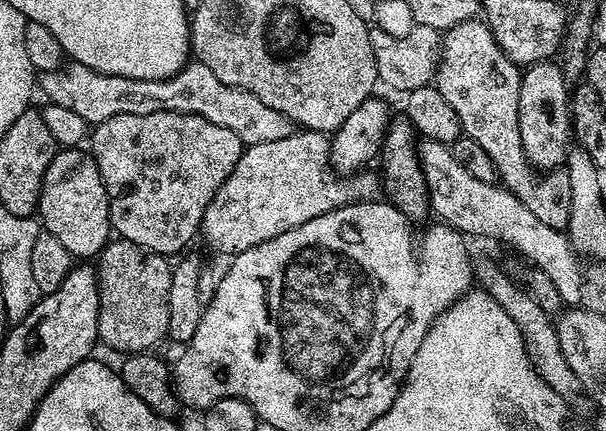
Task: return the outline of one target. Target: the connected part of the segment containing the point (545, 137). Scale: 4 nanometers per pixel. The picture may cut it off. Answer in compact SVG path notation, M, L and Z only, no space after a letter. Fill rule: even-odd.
M558 62L532 63L520 74L517 121L521 129L521 149L525 149L525 157L536 171L554 171L566 164L567 155L573 150L571 91Z

